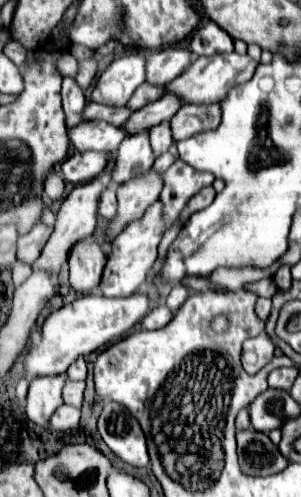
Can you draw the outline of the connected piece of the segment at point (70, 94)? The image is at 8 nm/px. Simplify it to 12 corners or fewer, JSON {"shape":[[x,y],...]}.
{"shape":[[72,77],[62,81],[68,127],[82,121],[86,97]]}

